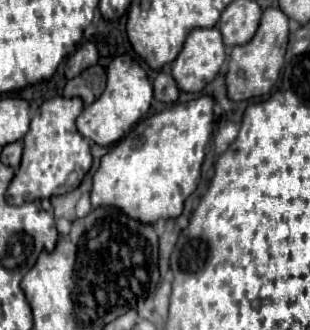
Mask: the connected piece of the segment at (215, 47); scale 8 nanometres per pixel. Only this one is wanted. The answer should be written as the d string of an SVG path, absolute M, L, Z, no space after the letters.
M217 27L193 29L171 65L171 75L181 91L201 93L215 79L223 63L225 45L221 31Z

